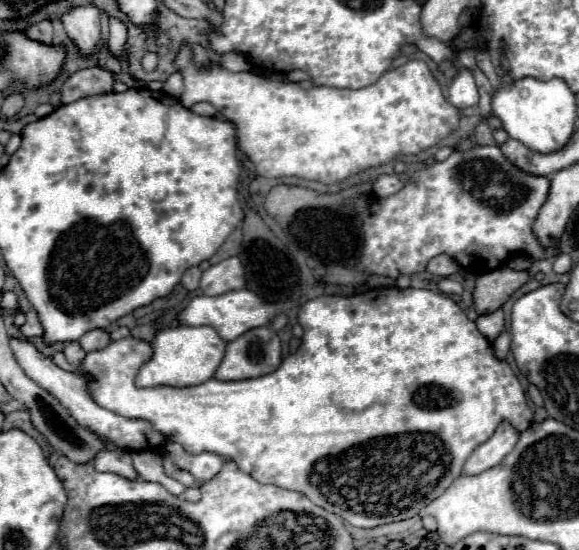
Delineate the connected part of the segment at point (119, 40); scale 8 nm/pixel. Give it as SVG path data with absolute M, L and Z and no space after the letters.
M111 18L109 20L109 52L121 60L121 52L123 52L123 44L125 44L125 38L127 38L127 26L121 24L117 18Z

